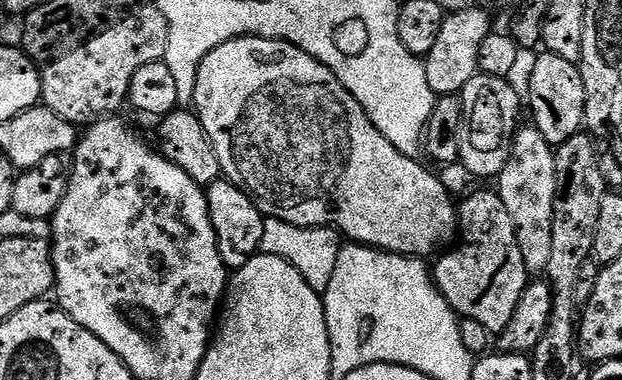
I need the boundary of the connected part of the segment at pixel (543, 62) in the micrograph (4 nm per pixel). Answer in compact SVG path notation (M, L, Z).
M541 52L541 57L532 65L532 74L528 77L528 97L526 93L526 109L532 112L531 124L534 128L548 140L549 145L553 147L564 147L567 142L584 129L584 108L586 107L586 87L582 83L580 66L577 62L562 59L562 55Z

